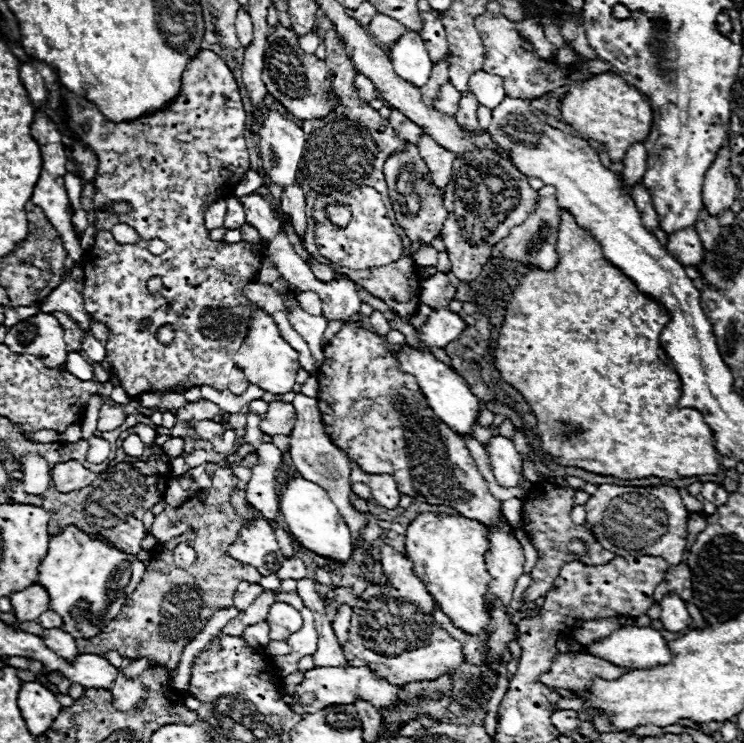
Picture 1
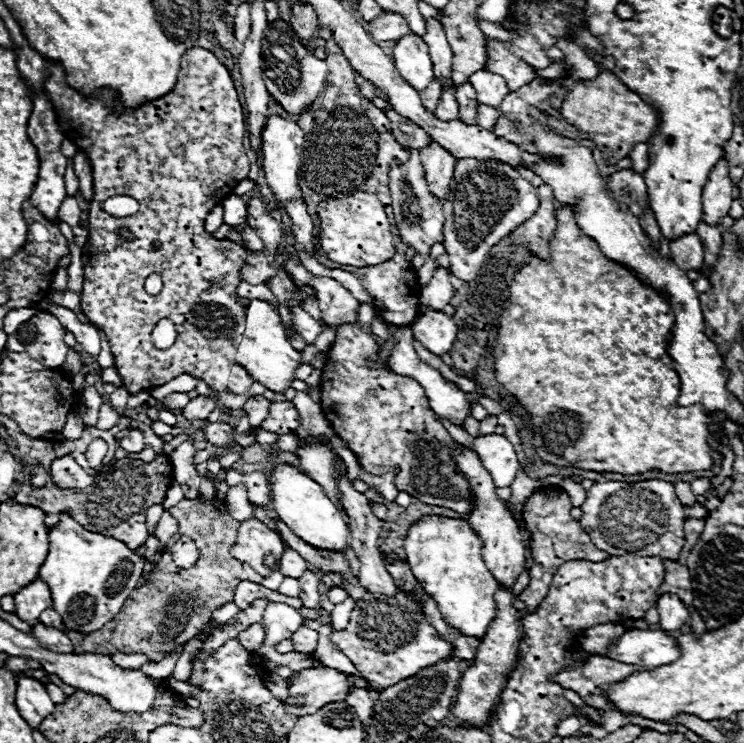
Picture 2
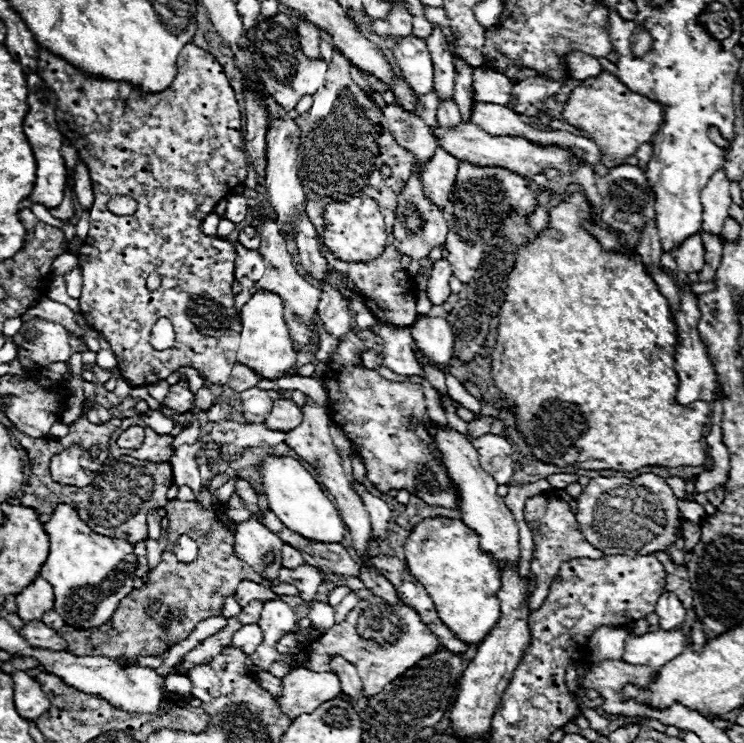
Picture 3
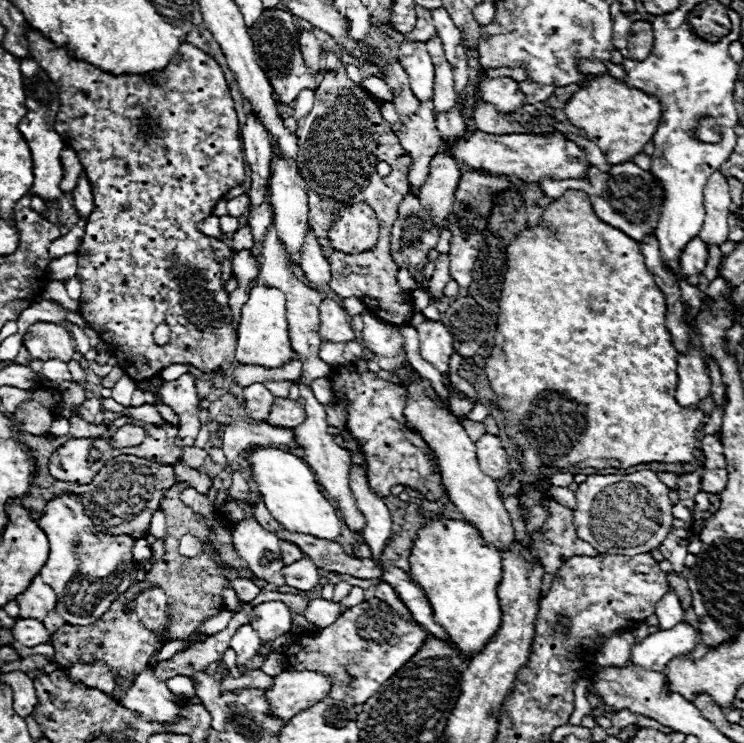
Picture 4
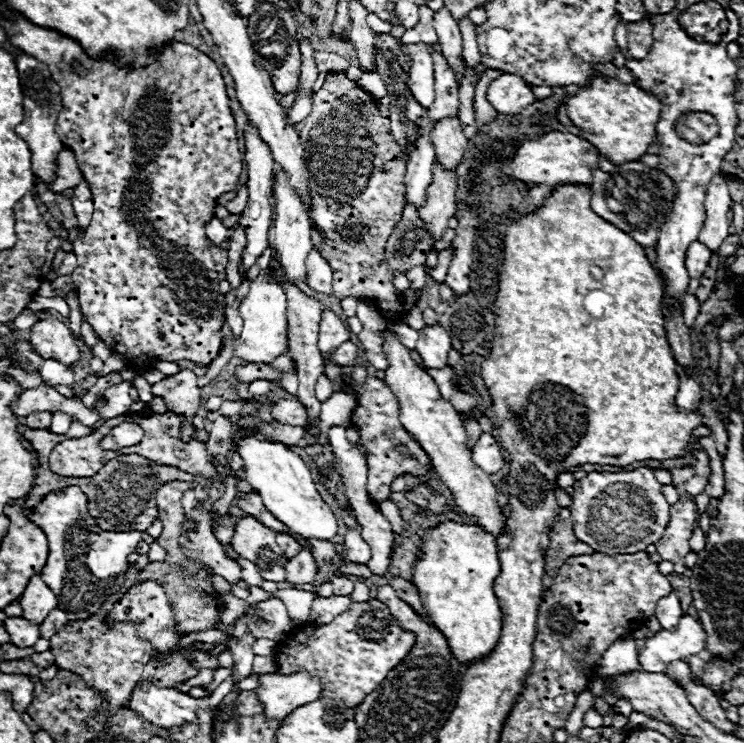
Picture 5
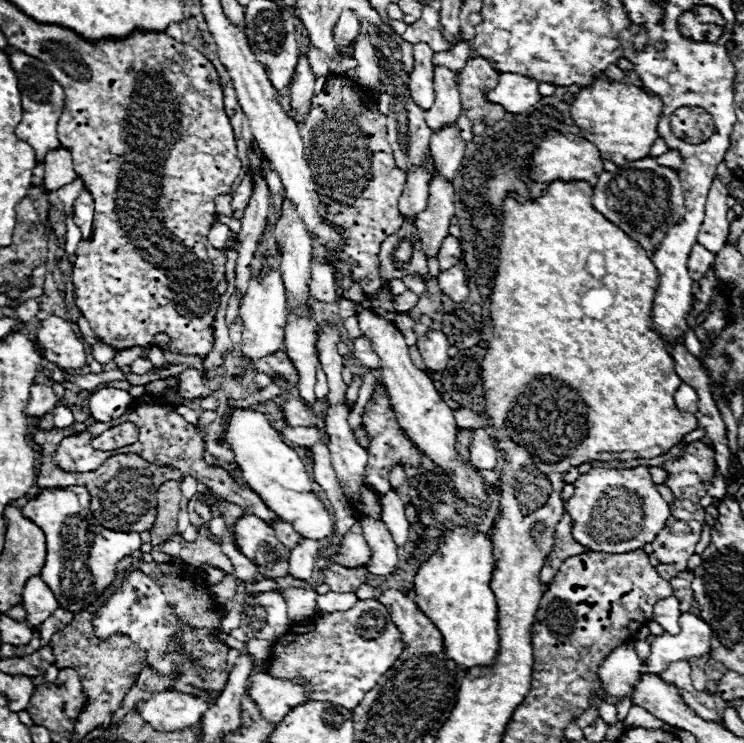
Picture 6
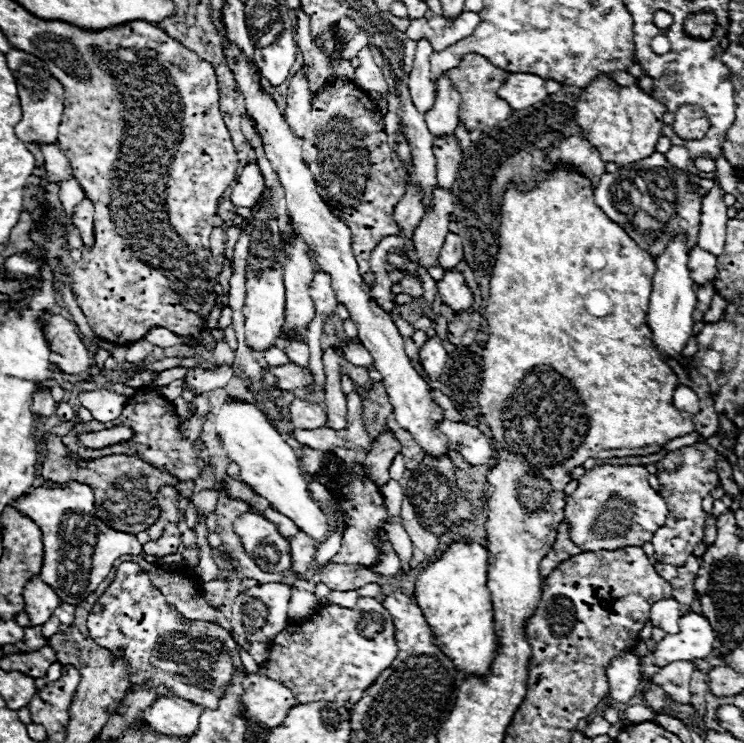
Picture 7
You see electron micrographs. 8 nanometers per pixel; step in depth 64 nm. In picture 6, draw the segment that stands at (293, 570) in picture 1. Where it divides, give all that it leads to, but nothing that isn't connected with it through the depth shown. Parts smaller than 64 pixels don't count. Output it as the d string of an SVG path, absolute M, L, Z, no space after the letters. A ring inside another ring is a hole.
M274 516L274 530L276 530L278 540L280 540L286 548L290 548L290 550L292 550L292 548L298 544L298 540L302 538L300 534L296 534L296 530L292 528L290 522L284 522L284 520L280 520L280 518L276 518L276 516Z

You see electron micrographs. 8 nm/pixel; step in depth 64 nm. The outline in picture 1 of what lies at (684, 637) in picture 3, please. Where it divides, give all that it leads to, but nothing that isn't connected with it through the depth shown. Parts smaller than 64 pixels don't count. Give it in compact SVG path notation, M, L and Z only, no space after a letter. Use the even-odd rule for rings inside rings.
M622 626L602 642L588 646L586 652L632 670L672 662L672 652L664 636L658 630L640 626Z

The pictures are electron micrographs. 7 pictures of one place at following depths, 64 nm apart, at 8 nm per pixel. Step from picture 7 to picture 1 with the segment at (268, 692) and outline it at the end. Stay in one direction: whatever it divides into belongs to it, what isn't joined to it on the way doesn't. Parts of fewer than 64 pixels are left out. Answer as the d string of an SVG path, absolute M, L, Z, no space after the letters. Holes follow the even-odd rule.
M312 668L308 672L304 672L304 680L296 686L294 690L294 702L292 702L292 710L296 710L296 714L314 714L330 704L352 704L356 698L364 698L370 700L376 708L382 708L386 704L392 704L394 700L398 700L398 690L400 686L392 686L386 680L376 678L368 668Z

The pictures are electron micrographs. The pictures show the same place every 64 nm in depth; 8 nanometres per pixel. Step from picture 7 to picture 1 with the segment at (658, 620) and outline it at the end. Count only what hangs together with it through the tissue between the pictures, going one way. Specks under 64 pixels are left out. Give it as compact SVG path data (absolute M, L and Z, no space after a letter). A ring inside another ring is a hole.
M666 594L660 600L660 622L664 624L664 630L668 632L680 632L684 628L688 628L690 624L690 614L686 610L686 602L676 596L676 594Z

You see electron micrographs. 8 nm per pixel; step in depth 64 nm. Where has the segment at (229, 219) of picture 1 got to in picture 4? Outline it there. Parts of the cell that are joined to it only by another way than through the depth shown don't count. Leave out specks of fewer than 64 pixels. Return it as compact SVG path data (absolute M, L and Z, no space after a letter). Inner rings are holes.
M244 192L244 194L240 194L240 196L232 198L232 200L228 200L226 206L228 206L228 214L238 218L238 216L246 214L246 210L248 210L248 206L250 206L250 198L248 198L248 194Z

